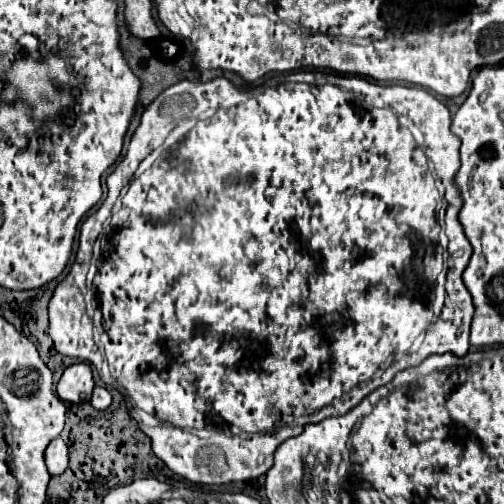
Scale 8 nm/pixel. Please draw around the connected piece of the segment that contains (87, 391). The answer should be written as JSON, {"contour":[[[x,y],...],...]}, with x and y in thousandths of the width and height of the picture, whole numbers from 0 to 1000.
{"contour":[[[145,722],[137,726],[117,762],[113,762],[113,782],[121,794],[129,798],[177,798],[181,782],[185,782],[185,742],[181,742],[181,726],[177,722]]]}

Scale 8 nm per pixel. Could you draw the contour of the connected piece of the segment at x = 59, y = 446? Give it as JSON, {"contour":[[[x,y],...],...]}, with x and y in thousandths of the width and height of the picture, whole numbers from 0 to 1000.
{"contour":[[[121,869],[101,873],[101,881],[89,893],[89,917],[93,917],[93,929],[97,929],[101,944],[125,940],[133,933],[133,921],[137,921],[137,905],[133,901],[137,901],[133,897],[133,881]]]}

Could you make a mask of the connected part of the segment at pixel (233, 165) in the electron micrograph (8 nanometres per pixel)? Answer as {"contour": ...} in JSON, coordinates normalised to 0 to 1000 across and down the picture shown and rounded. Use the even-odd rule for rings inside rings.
{"contour":[[[440,151],[440,153],[433,153],[433,155],[427,155],[427,157],[423,157],[423,159],[417,159],[417,161],[413,161],[413,163],[399,163],[399,161],[387,161],[387,163],[371,163],[371,159],[359,159],[359,163],[351,163],[351,167],[343,167],[343,171],[335,171],[335,175],[331,175],[331,179],[323,179],[323,183],[319,183],[319,187],[315,187],[315,190],[312,190],[312,194],[308,194],[308,198],[304,198],[304,202],[300,202],[300,206],[296,206],[296,210],[292,210],[292,214],[288,214],[288,222],[284,222],[284,230],[280,230],[280,242],[276,242],[276,250],[272,250],[272,258],[268,258],[268,262],[264,262],[264,270],[260,270],[260,282],[256,282],[256,294],[252,294],[252,306],[248,306],[248,313],[244,313],[244,317],[240,317],[240,321],[236,321],[236,325],[232,325],[232,333],[228,333],[228,337],[224,337],[224,341],[220,341],[220,345],[216,345],[216,349],[212,349],[212,373],[216,373],[216,381],[212,381],[212,393],[208,393],[208,401],[204,401],[204,405],[200,405],[200,413],[196,413],[196,417],[192,417],[192,421],[188,421],[188,425],[177,425],[177,429],[173,429],[173,433],[169,433],[169,440],[165,440],[165,448],[161,448],[161,468],[157,468],[157,496],[153,496],[153,508],[149,508],[149,520],[145,520],[145,528],[141,528],[141,536],[137,536],[137,544],[133,544],[133,548],[129,548],[129,552],[125,552],[125,556],[121,556],[121,560],[117,560],[117,563],[113,563],[113,571],[109,571],[109,579],[105,579],[105,587],[101,587],[101,595],[97,595],[97,667],[101,667],[101,671],[105,671],[105,679],[109,679],[109,694],[113,694],[113,698],[117,698],[117,702],[125,702],[125,706],[137,706],[137,710],[149,710],[149,694],[192,694],[192,690],[194,690],[194,688],[196,688],[196,687],[198,687],[198,688],[200,688],[200,692],[202,692],[202,690],[204,690],[204,688],[206,688],[206,690],[208,690],[208,706],[212,706],[212,718],[216,718],[216,734],[220,734],[220,742],[224,742],[224,750],[228,750],[228,754],[232,754],[232,758],[236,758],[236,762],[240,762],[240,766],[244,766],[244,770],[248,770],[248,778],[252,778],[252,786],[260,786],[260,782],[282,782],[282,786],[284,786],[284,798],[282,798],[282,800],[280,800],[280,798],[270,798],[270,796],[268,796],[268,794],[264,794],[264,792],[258,792],[258,790],[252,790],[252,798],[254,798],[254,804],[252,804],[252,813],[254,813],[254,817],[256,817],[256,823],[258,823],[258,825],[260,825],[260,827],[262,827],[262,829],[264,829],[264,831],[268,831],[268,833],[270,833],[270,835],[272,835],[272,839],[274,839],[274,845],[276,845],[276,849],[280,849],[280,853],[284,853],[284,857],[288,857],[288,861],[292,861],[292,865],[296,865],[296,869],[300,869],[300,877],[304,877],[304,897],[308,897],[308,905],[312,905],[312,909],[315,909],[315,913],[323,913],[323,917],[327,917],[327,925],[331,925],[331,929],[335,929],[335,933],[343,933],[343,937],[347,937],[347,940],[355,940],[355,944],[363,944],[363,948],[371,948],[371,952],[379,952],[379,956],[391,956],[391,960],[450,960],[450,956],[482,956],[482,952],[502,952],[502,948],[514,948],[514,944],[522,944],[522,940],[526,940],[526,937],[530,937],[530,933],[534,933],[534,929],[538,929],[538,925],[542,925],[542,897],[546,897],[546,893],[550,893],[550,885],[554,885],[554,881],[562,881],[562,877],[565,877],[565,873],[569,873],[569,869],[581,869],[581,865],[589,865],[589,861],[597,861],[597,857],[601,857],[601,845],[605,845],[605,841],[617,841],[617,837],[637,837],[637,833],[645,833],[645,829],[653,829],[653,825],[677,825],[677,821],[685,821],[685,817],[692,817],[692,813],[696,813],[696,810],[704,810],[704,806],[708,806],[708,802],[712,802],[712,798],[716,798],[716,794],[720,794],[720,790],[724,790],[724,786],[728,786],[728,782],[732,782],[732,778],[740,778],[740,774],[744,774],[744,770],[752,770],[752,766],[760,766],[760,762],[768,762],[768,758],[772,758],[772,754],[776,754],[776,750],[780,750],[780,742],[788,742],[788,738],[792,738],[792,734],[800,734],[800,730],[812,730],[812,726],[827,726],[827,722],[835,722],[835,718],[839,718],[839,714],[843,714],[843,710],[847,710],[847,706],[851,706],[851,702],[883,702],[883,698],[895,698],[895,702],[903,702],[903,706],[923,706],[923,702],[927,702],[927,694],[931,694],[931,647],[935,647],[935,631],[938,631],[938,599],[935,599],[935,583],[931,583],[931,575],[927,575],[927,571],[923,571],[923,563],[919,563],[919,552],[915,552],[915,544],[919,544],[919,536],[923,536],[923,528],[927,528],[927,524],[931,524],[931,512],[935,512],[935,500],[938,500],[938,492],[935,492],[935,484],[931,484],[931,476],[927,476],[927,468],[923,468],[923,464],[919,464],[919,448],[915,448],[915,444],[911,444],[911,437],[907,437],[907,425],[911,425],[911,417],[915,417],[915,409],[919,409],[919,393],[915,393],[915,385],[911,385],[911,373],[907,373],[907,369],[903,369],[903,345],[907,345],[907,337],[911,337],[911,286],[915,286],[915,282],[911,282],[911,274],[907,274],[907,270],[903,270],[903,266],[895,266],[895,258],[891,258],[891,246],[895,246],[895,226],[891,226],[891,218],[887,218],[887,210],[883,210],[883,206],[875,206],[875,202],[871,202],[871,198],[867,198],[867,194],[859,194],[859,190],[855,190],[855,187],[851,187],[851,183],[843,183],[843,179],[839,179],[839,175],[823,175],[823,171],[800,171],[800,167],[772,167],[772,171],[760,171],[760,167],[740,167],[740,163],[728,163],[728,159],[720,159],[720,155],[704,155],[704,151],[681,151],[681,179],[677,179],[677,175],[669,175],[669,171],[661,171],[661,167],[585,167],[585,163],[562,163],[562,167],[554,167],[554,171],[542,171],[542,173],[528,173],[528,175],[526,175],[526,173],[522,173],[522,171],[514,171],[514,173],[504,173],[504,175],[498,175],[498,177],[474,177],[474,175],[470,175],[470,173],[468,173],[468,171],[466,171],[466,169],[464,169],[464,167],[458,167],[458,163],[454,163],[454,159],[452,159],[452,157],[450,157],[450,155],[446,155],[446,153],[442,153],[442,151]],[[700,187],[712,187],[712,194],[720,194],[720,187],[728,187],[728,194],[736,194],[736,202],[744,202],[744,210],[776,210],[776,218],[784,218],[784,226],[780,226],[780,222],[776,222],[776,218],[768,218],[768,214],[744,214],[744,210],[724,210],[724,206],[708,206],[708,202],[704,202],[704,194],[700,194]],[[312,290],[333,290],[333,294],[327,294],[327,298],[323,298],[323,302],[319,302],[319,310],[315,310],[315,313],[312,313],[312,317],[308,317],[308,321],[304,321],[304,325],[300,325],[300,333],[296,333],[296,337],[288,337],[288,341],[284,341],[284,345],[280,345],[280,349],[272,349],[272,353],[264,353],[264,351],[266,351],[266,345],[268,345],[268,339],[270,339],[270,337],[272,337],[272,333],[274,333],[274,329],[276,329],[276,325],[280,325],[280,317],[284,317],[284,313],[288,313],[288,310],[292,310],[292,306],[296,306],[296,302],[304,302],[304,298],[308,298],[308,294],[312,294]],[[411,353],[415,353],[415,357],[423,357],[423,361],[427,361],[427,365],[407,365],[407,357],[411,357]],[[256,357],[260,357],[260,365],[256,365],[256,381],[252,381],[252,385],[248,385],[248,393],[244,393],[244,409],[240,409],[240,417],[236,417],[236,421],[232,421],[232,425],[220,425],[220,413],[224,413],[224,409],[226,409],[226,405],[228,405],[228,397],[232,397],[232,389],[236,389],[236,381],[240,381],[240,377],[242,377],[242,373],[244,373],[244,369],[248,369],[248,365],[252,365],[252,361],[256,361]],[[216,429],[220,429],[220,460],[216,460],[216,464],[212,464],[212,472],[204,472],[204,492],[200,492],[200,532],[196,532],[196,540],[192,540],[192,548],[188,548],[188,556],[185,556],[185,560],[188,560],[188,567],[192,567],[192,585],[185,585],[185,593],[169,593],[169,587],[167,587],[167,597],[169,597],[169,599],[165,599],[165,583],[169,583],[169,579],[171,579],[171,583],[173,583],[173,581],[175,581],[175,575],[173,575],[173,567],[169,567],[169,548],[173,548],[173,536],[177,536],[177,516],[181,516],[181,496],[185,496],[185,480],[188,480],[188,476],[192,476],[192,464],[196,464],[196,460],[200,460],[200,448],[204,448],[204,440],[208,440],[208,437],[212,437],[212,433],[214,433],[214,431],[216,431]],[[871,472],[887,472],[887,474],[889,474],[889,472],[891,472],[891,474],[889,474],[889,484],[891,484],[891,488],[889,488],[889,484],[887,484],[887,490],[885,490],[885,492],[887,492],[887,500],[891,500],[891,512],[887,512],[887,538],[881,538],[881,536],[879,536],[879,538],[877,538],[877,540],[875,540],[875,532],[881,532],[881,510],[879,510],[879,508],[881,508],[881,506],[879,506],[879,504],[881,504],[881,500],[883,500],[883,496],[881,496],[881,494],[879,494],[879,492],[877,492],[877,486],[875,486],[875,488],[871,488]]]}

